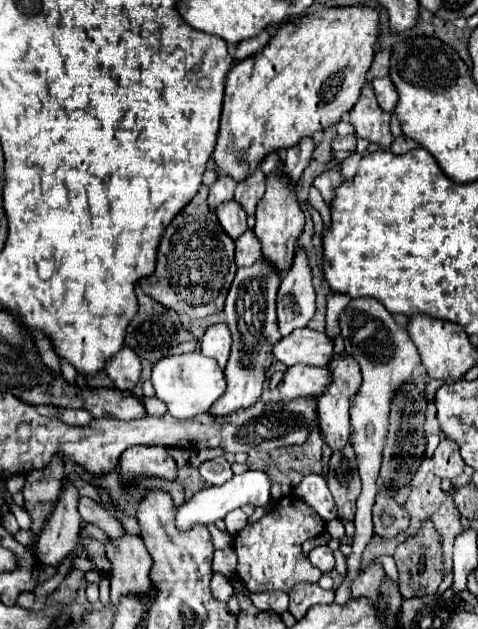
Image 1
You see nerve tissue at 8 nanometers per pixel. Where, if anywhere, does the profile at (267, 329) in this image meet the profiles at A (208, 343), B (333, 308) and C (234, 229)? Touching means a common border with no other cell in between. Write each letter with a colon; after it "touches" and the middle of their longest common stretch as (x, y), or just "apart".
A: touches (231, 343)
B: apart
C: apart

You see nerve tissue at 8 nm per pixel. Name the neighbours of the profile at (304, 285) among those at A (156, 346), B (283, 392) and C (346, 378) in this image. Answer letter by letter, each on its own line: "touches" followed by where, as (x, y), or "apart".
A: apart
B: apart
C: apart

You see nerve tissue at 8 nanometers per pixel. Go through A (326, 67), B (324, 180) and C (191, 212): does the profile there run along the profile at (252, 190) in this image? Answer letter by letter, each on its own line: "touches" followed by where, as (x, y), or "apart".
A: touches (248, 174)
B: apart
C: apart

